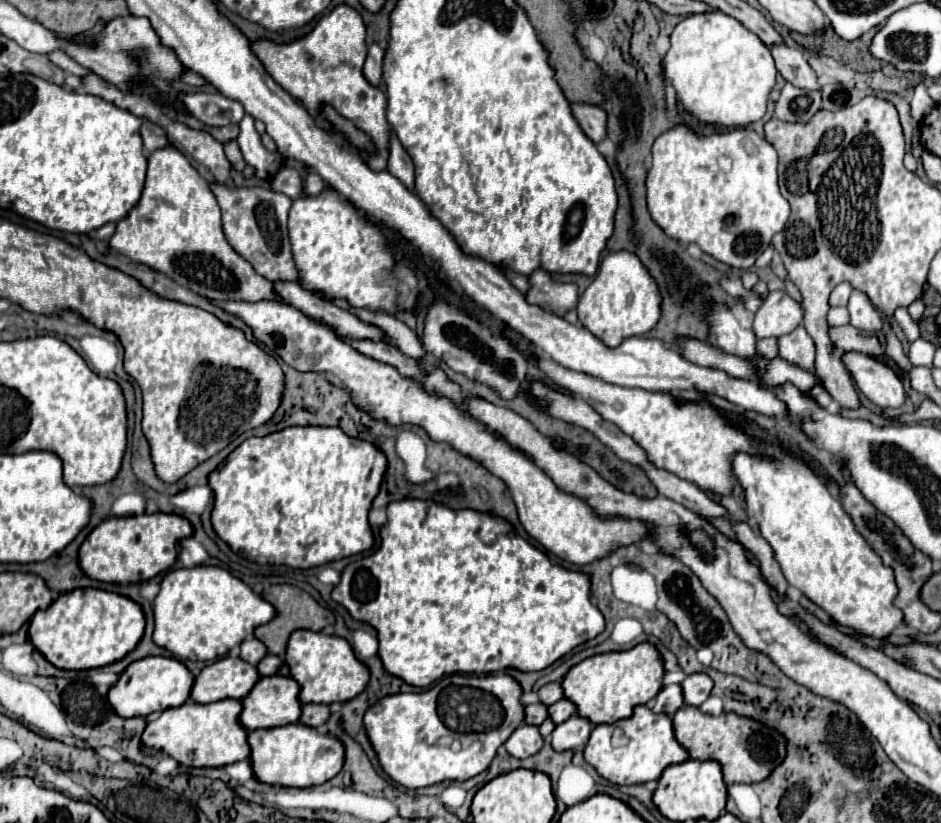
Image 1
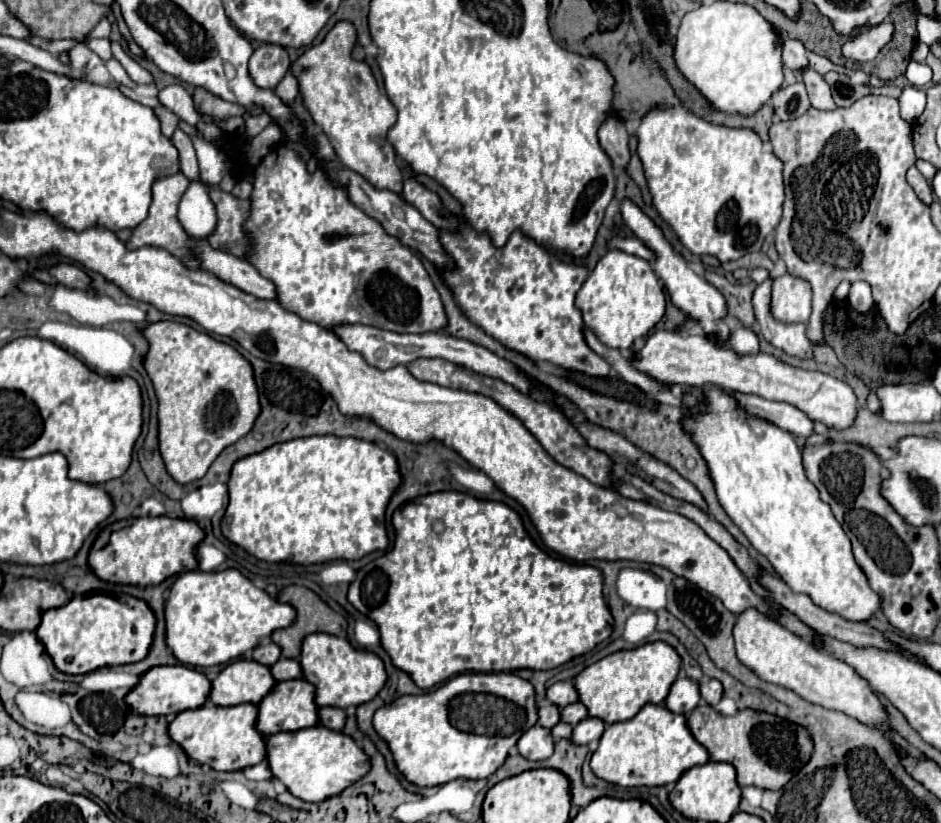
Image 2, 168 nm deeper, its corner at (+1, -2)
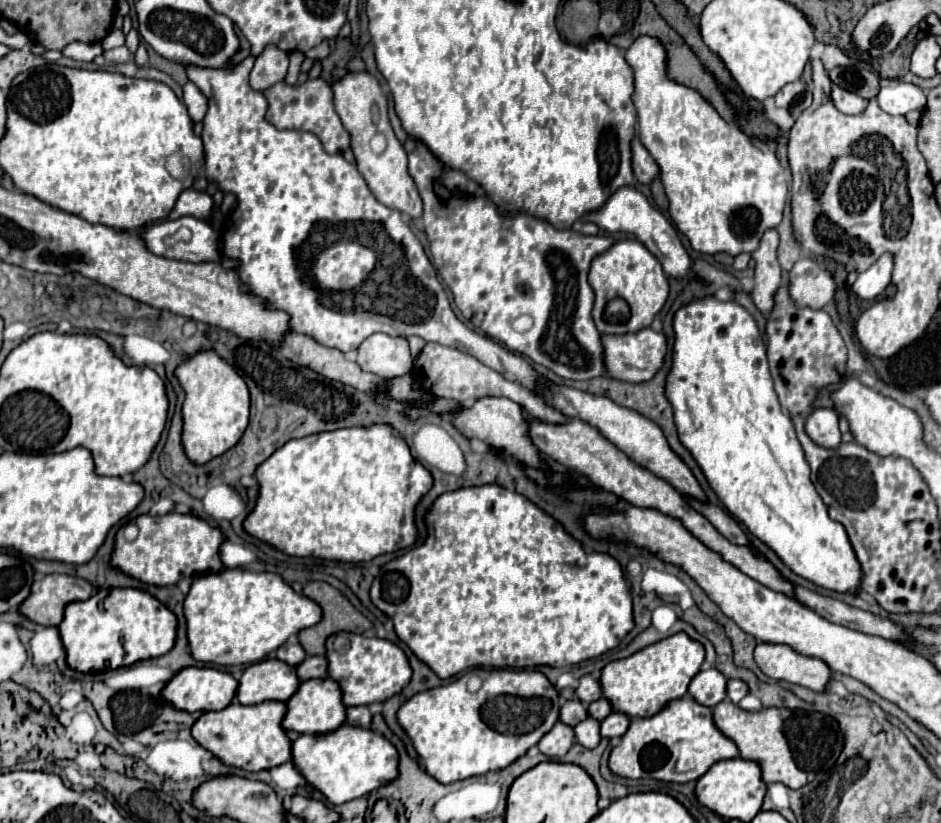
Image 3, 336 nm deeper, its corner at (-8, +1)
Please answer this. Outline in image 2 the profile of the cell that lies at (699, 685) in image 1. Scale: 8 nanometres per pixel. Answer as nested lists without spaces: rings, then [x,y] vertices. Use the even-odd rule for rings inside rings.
[[[710,678],[710,680],[700,682],[700,692],[702,692],[702,700],[704,702],[708,702],[710,706],[716,706],[722,700],[724,688],[722,688],[722,684],[718,680]]]

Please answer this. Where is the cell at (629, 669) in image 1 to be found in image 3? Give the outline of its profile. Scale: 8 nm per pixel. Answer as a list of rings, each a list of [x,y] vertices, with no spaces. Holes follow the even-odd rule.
[[[675,633],[663,641],[657,641],[625,659],[611,661],[601,671],[601,691],[611,703],[611,709],[627,717],[651,717],[661,711],[669,701],[687,693],[689,681],[697,675],[705,659],[701,643],[689,639],[685,633]]]

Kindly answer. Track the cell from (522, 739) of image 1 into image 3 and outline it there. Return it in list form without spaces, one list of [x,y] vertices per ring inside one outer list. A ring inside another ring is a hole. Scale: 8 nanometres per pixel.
[[[557,721],[555,727],[541,737],[541,741],[537,743],[537,747],[547,757],[561,757],[561,755],[565,755],[569,751],[569,747],[573,743],[575,743],[573,727],[563,725],[561,721]]]

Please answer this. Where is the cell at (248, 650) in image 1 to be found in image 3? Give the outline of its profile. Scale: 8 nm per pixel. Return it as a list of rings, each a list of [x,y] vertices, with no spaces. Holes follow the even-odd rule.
[[[291,637],[291,639],[287,639],[287,641],[275,651],[275,657],[277,657],[279,661],[295,667],[295,665],[299,665],[299,661],[303,661],[305,651],[303,651],[303,647],[299,645],[297,637]]]

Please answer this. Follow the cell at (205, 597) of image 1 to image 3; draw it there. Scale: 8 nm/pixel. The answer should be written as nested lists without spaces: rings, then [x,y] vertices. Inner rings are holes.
[[[223,569],[195,577],[185,597],[183,613],[193,659],[215,665],[251,665],[263,661],[289,635],[297,635],[321,619],[319,605],[295,593],[279,575],[245,569]]]

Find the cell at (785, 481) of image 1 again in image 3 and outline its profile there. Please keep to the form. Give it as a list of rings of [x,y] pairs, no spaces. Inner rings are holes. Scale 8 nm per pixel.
[[[705,297],[679,309],[673,327],[673,367],[667,377],[665,393],[675,411],[679,439],[703,469],[711,489],[729,513],[773,549],[795,575],[829,591],[857,595],[863,579],[861,563],[851,547],[847,531],[829,517],[827,505],[811,483],[809,465],[803,457],[793,421],[775,397],[767,367],[767,347],[755,319],[735,301]]]

